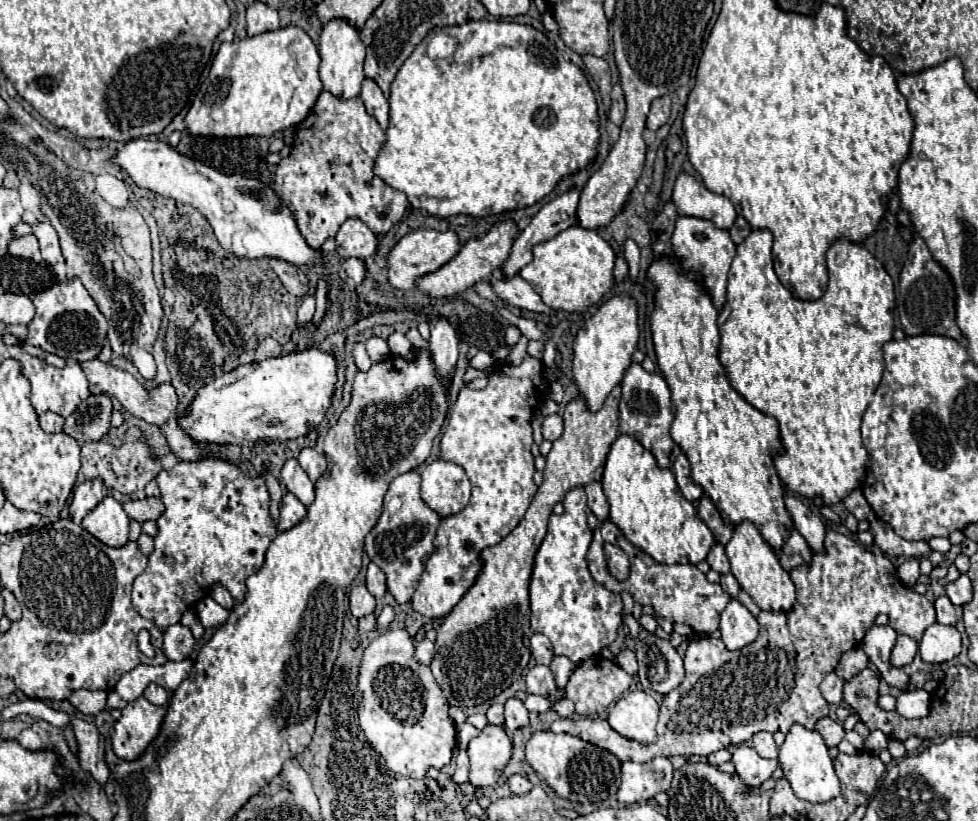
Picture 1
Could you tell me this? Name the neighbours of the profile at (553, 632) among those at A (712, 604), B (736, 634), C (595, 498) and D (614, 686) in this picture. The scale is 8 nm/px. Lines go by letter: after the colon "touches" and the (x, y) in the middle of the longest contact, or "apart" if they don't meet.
A: touches (592, 573)
B: apart
C: touches (586, 500)
D: touches (588, 658)

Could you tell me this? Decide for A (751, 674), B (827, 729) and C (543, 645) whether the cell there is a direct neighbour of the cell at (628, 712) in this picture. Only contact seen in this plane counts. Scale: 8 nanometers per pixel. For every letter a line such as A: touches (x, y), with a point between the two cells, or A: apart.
A: touches (633, 739)
B: apart
C: apart

